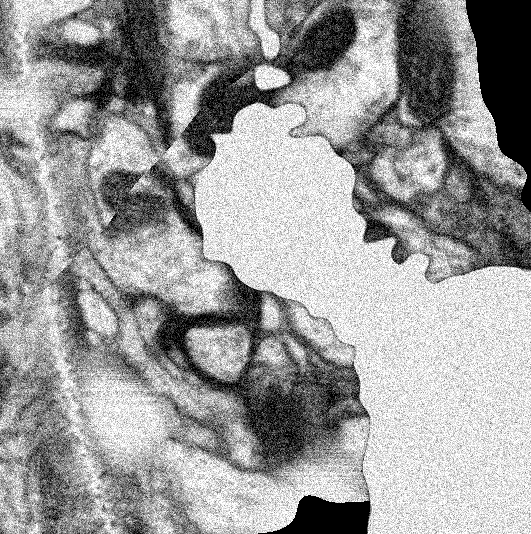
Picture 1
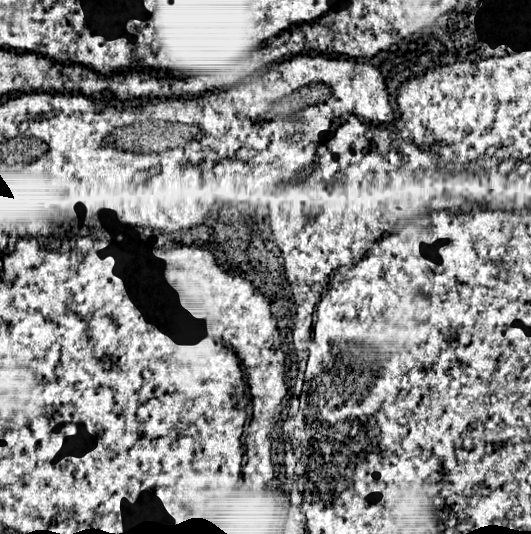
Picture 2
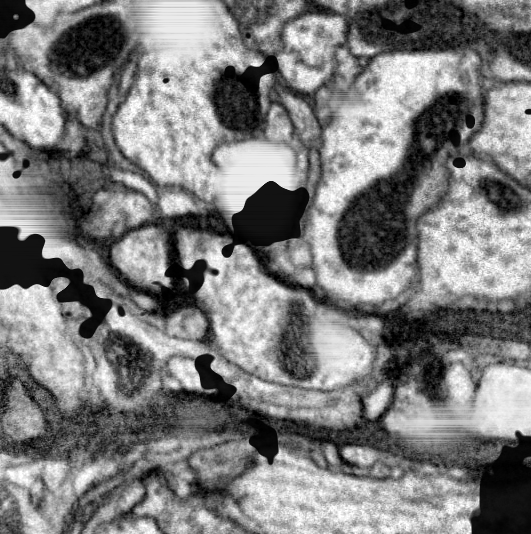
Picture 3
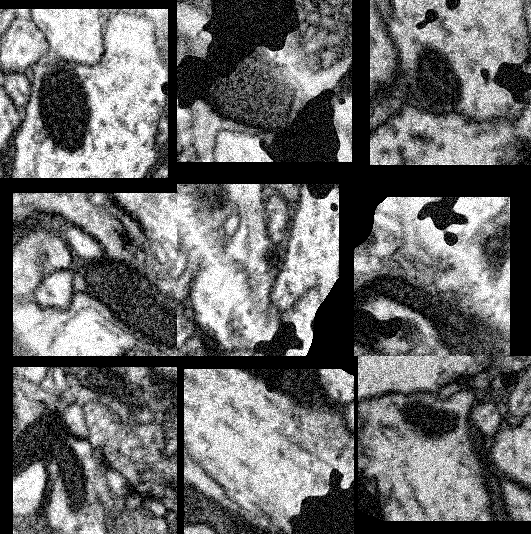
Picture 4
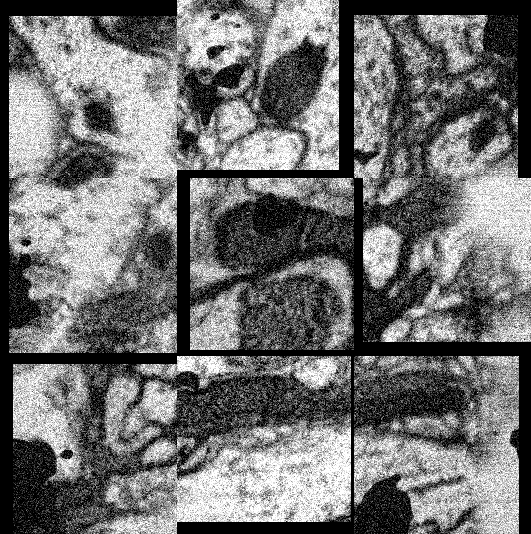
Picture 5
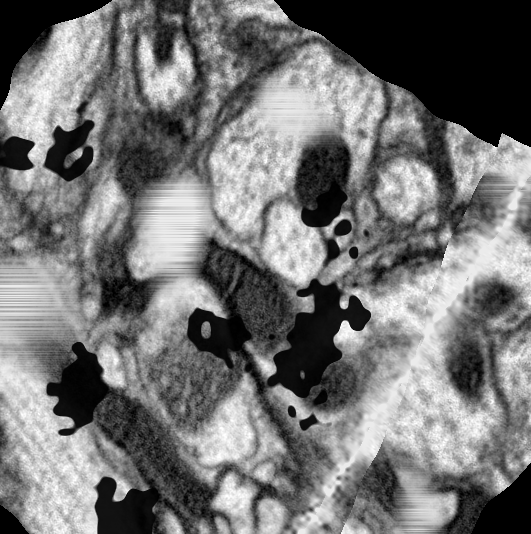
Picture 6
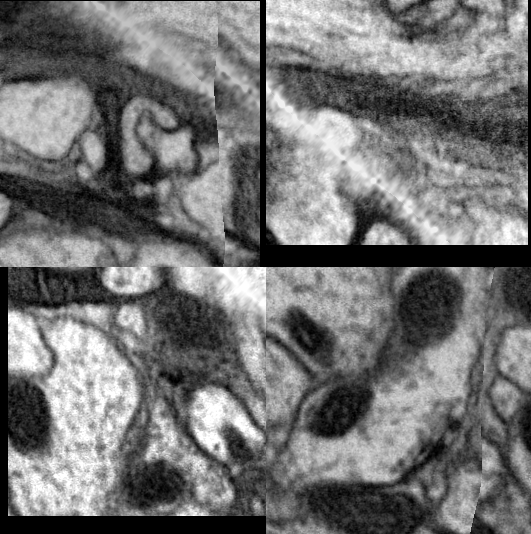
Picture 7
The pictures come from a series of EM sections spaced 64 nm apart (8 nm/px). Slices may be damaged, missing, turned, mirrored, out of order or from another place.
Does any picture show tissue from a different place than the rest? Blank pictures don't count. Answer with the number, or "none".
2

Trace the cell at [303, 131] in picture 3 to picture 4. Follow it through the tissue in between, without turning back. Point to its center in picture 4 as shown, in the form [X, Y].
[18, 86]

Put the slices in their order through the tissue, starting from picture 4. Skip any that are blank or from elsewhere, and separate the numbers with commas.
4, 5, 6, 7, 1, 3

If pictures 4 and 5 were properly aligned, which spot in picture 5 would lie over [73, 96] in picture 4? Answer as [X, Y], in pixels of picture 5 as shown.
[301, 92]

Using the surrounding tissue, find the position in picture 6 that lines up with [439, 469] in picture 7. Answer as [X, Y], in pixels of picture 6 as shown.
[414, 238]

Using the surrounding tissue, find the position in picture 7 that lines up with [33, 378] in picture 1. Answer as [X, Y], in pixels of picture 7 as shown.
[423, 65]

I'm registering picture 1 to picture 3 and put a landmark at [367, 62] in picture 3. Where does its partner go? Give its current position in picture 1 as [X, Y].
[392, 109]

